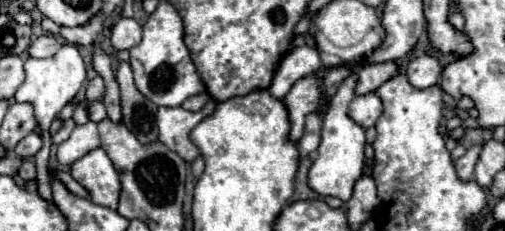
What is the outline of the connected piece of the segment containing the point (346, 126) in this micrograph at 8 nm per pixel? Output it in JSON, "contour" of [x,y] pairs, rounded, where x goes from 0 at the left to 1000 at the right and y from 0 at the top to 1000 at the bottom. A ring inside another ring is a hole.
{"contour":[[[705,320],[685,338],[669,398],[657,416],[653,459],[646,494],[638,502],[638,615],[630,641],[630,675],[618,701],[610,736],[610,805],[630,831],[638,857],[665,848],[673,866],[693,866],[697,814],[705,779],[721,753],[721,632],[725,632],[725,580],[721,554],[709,545],[689,502],[689,459],[701,433],[701,372],[705,372]]]}

